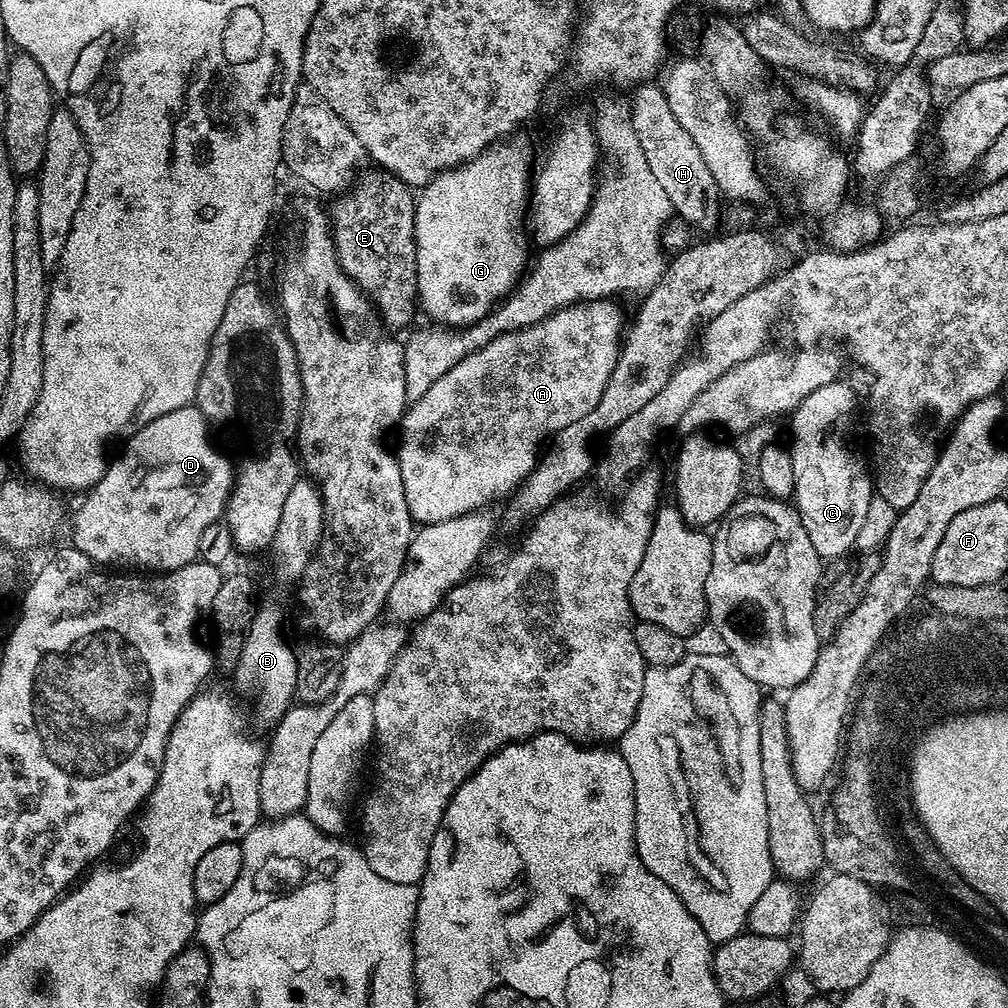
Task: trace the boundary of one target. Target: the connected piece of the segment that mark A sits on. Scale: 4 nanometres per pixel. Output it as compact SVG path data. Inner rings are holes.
M608 302L569 304L567 307L559 308L550 313L548 317L542 318L541 321L528 328L503 333L490 341L488 345L484 345L476 352L472 352L462 358L453 369L443 374L442 378L438 379L438 382L434 382L433 386L431 386L430 390L427 390L422 398L409 403L404 413L404 419L398 425L400 452L395 453L395 458L400 463L402 490L404 491L406 506L417 525L423 526L434 522L446 522L450 518L458 518L471 512L479 512L487 509L491 500L496 500L499 496L504 495L504 497L507 497L509 493L524 483L526 477L536 467L545 441L555 436L558 430L562 430L562 426L570 426L570 422L578 422L578 418L590 414L590 410L594 410L594 406L598 406L598 398L602 398L602 390L606 390L608 380L612 377L612 371L620 357L622 333L626 328L626 320L624 322L623 314L618 309L611 308L610 305L612 304Z

